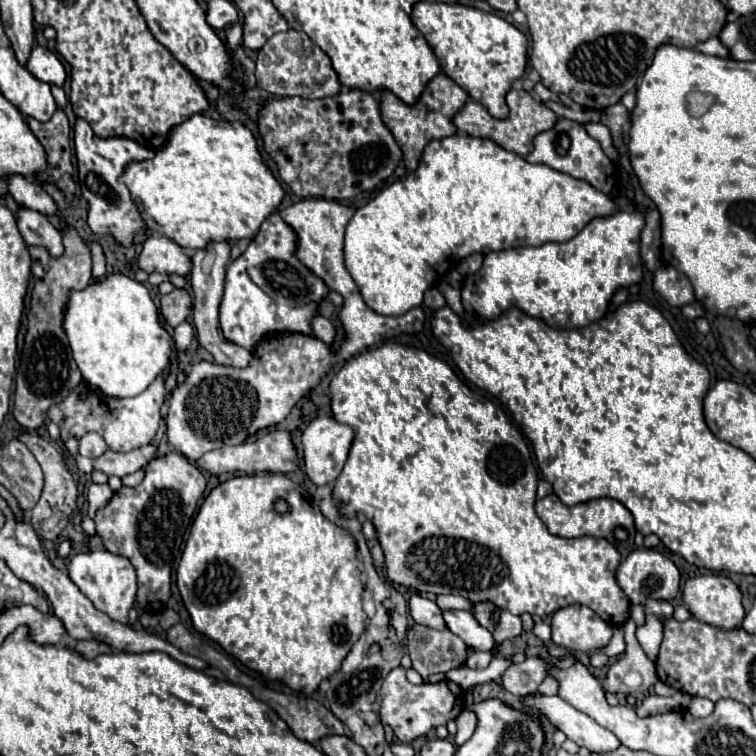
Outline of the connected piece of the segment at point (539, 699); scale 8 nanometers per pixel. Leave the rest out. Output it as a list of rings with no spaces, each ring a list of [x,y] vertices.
[[[526,696],[524,706],[536,708],[558,730],[562,730],[578,746],[586,746],[594,754],[606,754],[620,748],[620,740],[604,726],[596,724],[588,714],[572,708],[560,696]]]

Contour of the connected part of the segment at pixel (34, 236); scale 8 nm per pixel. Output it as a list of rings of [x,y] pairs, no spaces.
[[[20,208],[18,228],[28,246],[42,246],[52,258],[60,258],[64,254],[66,246],[62,232],[48,220],[48,216],[28,208]]]

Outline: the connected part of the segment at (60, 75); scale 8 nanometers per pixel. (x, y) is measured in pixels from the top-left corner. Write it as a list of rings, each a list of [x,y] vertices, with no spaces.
[[[36,46],[26,62],[26,68],[42,82],[46,84],[64,84],[66,78],[66,70],[62,66],[62,62],[58,60],[58,56],[54,52],[50,52],[48,48]]]

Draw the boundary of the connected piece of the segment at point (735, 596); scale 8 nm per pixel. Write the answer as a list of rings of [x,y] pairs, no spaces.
[[[706,574],[706,576],[696,576],[686,580],[682,588],[682,598],[684,604],[688,604],[692,616],[696,620],[702,620],[706,624],[712,624],[722,630],[734,630],[742,624],[744,620],[744,608],[742,608],[742,592],[740,588],[722,574]]]

